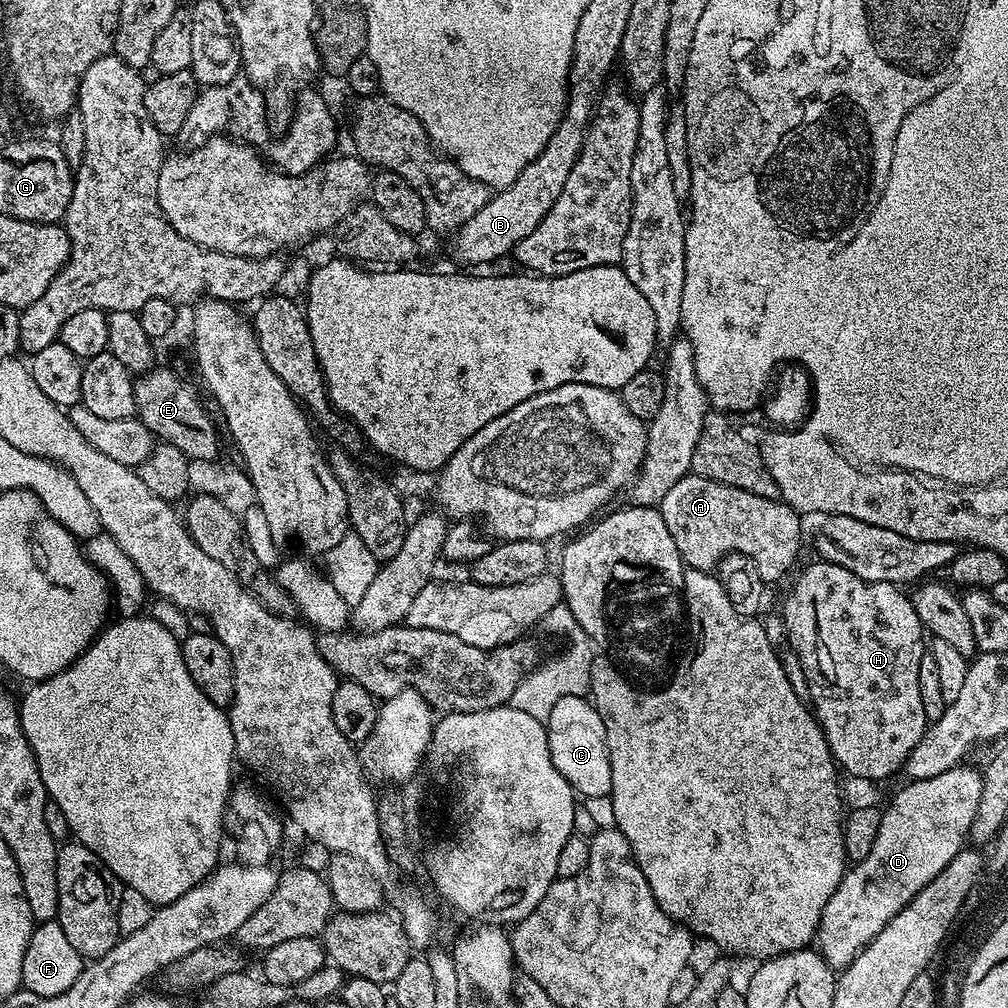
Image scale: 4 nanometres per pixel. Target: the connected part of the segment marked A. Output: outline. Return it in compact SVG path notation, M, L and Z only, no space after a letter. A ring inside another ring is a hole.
M689 474L666 490L658 507L662 522L666 522L666 530L670 530L685 565L697 572L712 572L727 552L741 552L752 559L754 566L758 566L758 574L762 574L765 585L772 586L775 580L782 579L791 570L800 552L801 513L795 512L779 498L762 498L758 494L750 494L750 490L738 490L710 478Z

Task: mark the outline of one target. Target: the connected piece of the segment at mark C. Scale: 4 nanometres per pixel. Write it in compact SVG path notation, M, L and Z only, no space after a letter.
M566 695L554 704L545 721L545 728L551 761L558 772L570 782L573 791L581 797L607 797L612 790L608 743L605 723L595 705L587 697Z

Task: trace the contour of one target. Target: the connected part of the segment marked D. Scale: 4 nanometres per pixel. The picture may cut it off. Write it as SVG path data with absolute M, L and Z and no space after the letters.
M957 766L934 778L914 780L905 783L905 788L896 792L896 797L883 809L880 817L878 838L874 838L874 847L864 860L857 860L845 871L842 882L830 892L830 902L822 910L820 925L816 931L815 943L828 967L843 970L864 949L873 938L918 894L926 887L965 847L964 839L969 839L974 814L978 808L978 798L982 796L983 775L972 768Z

